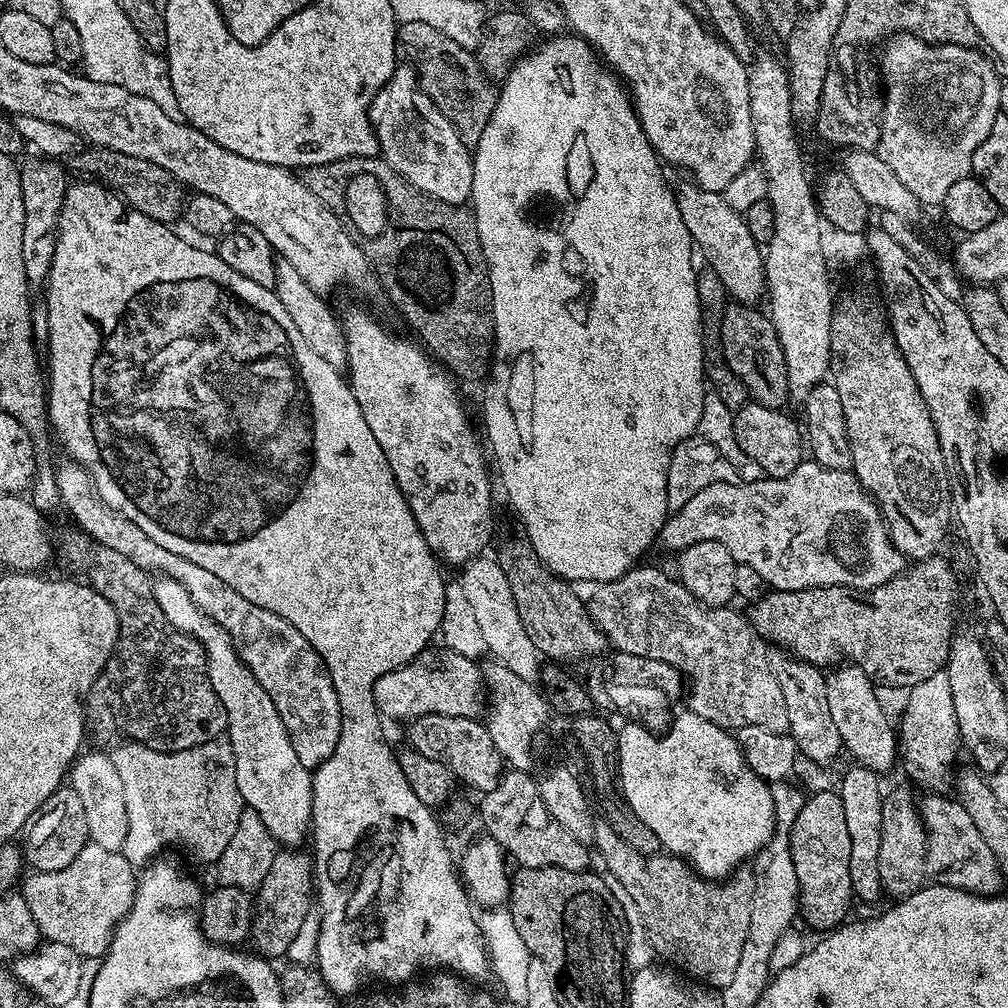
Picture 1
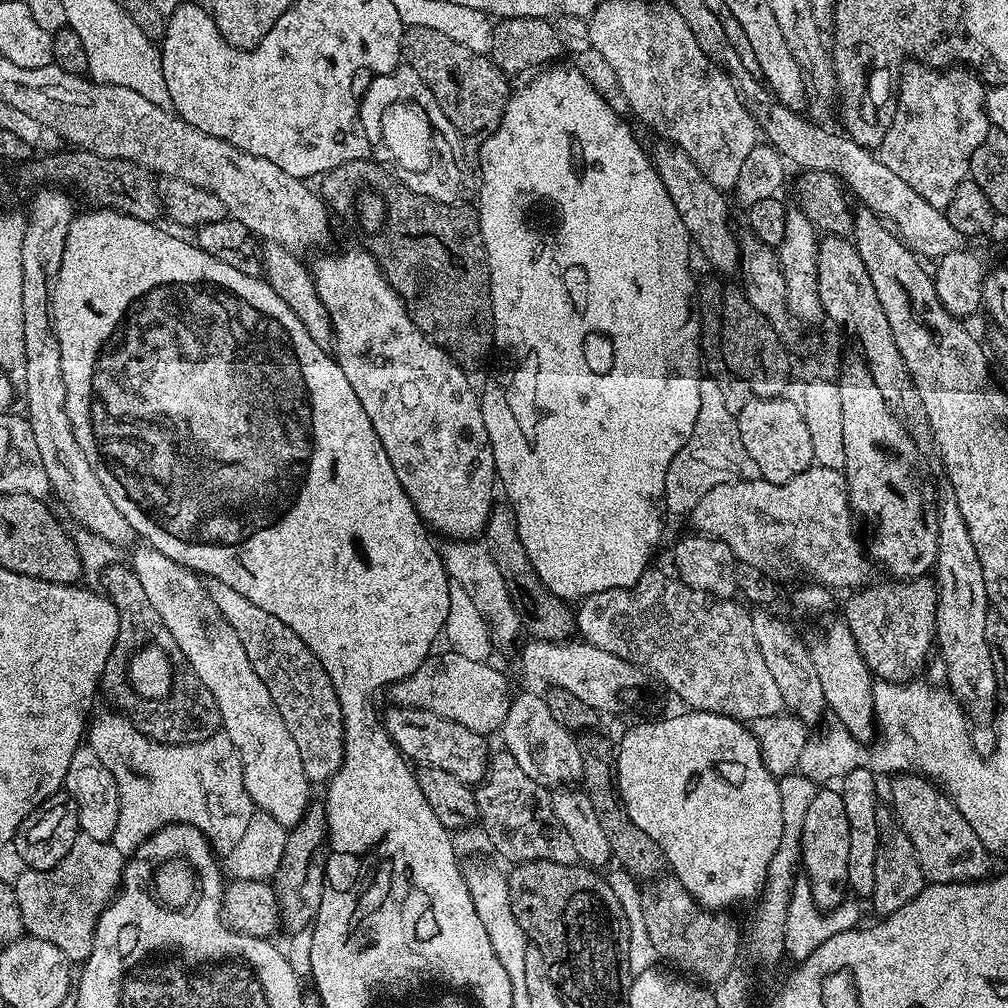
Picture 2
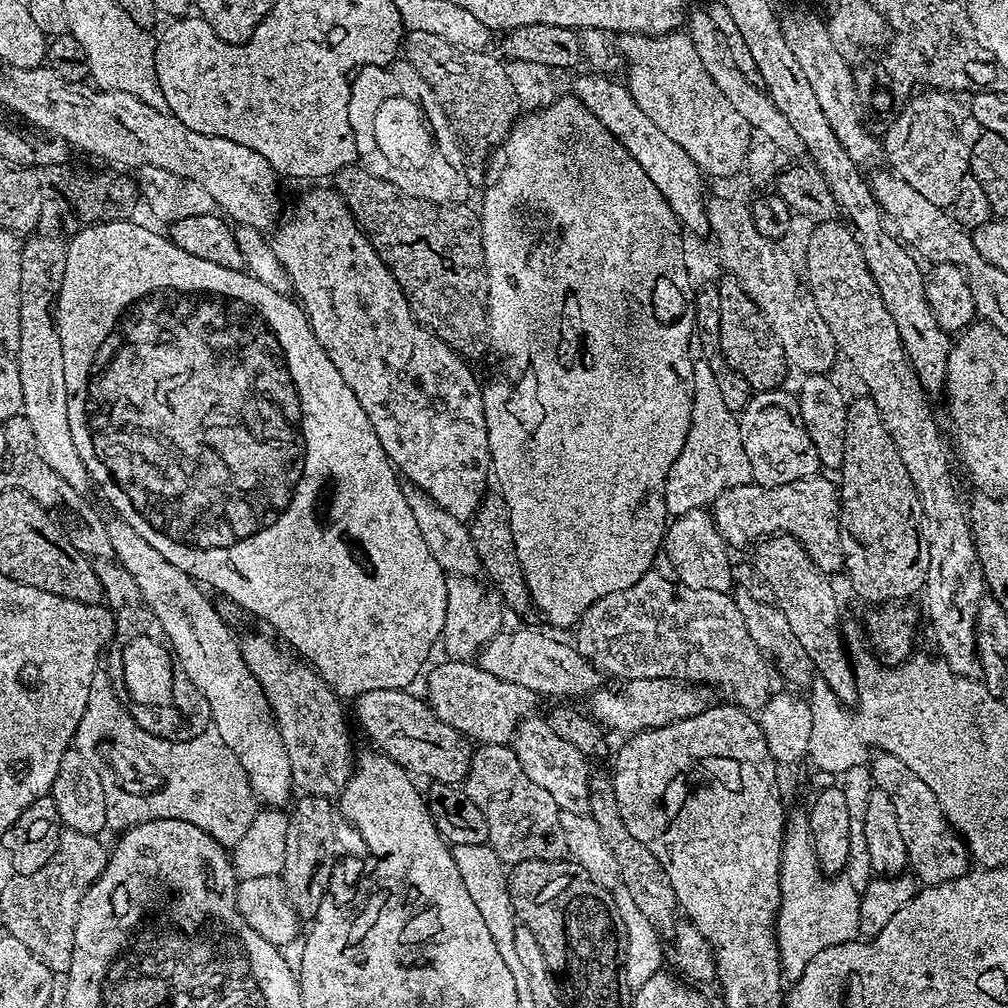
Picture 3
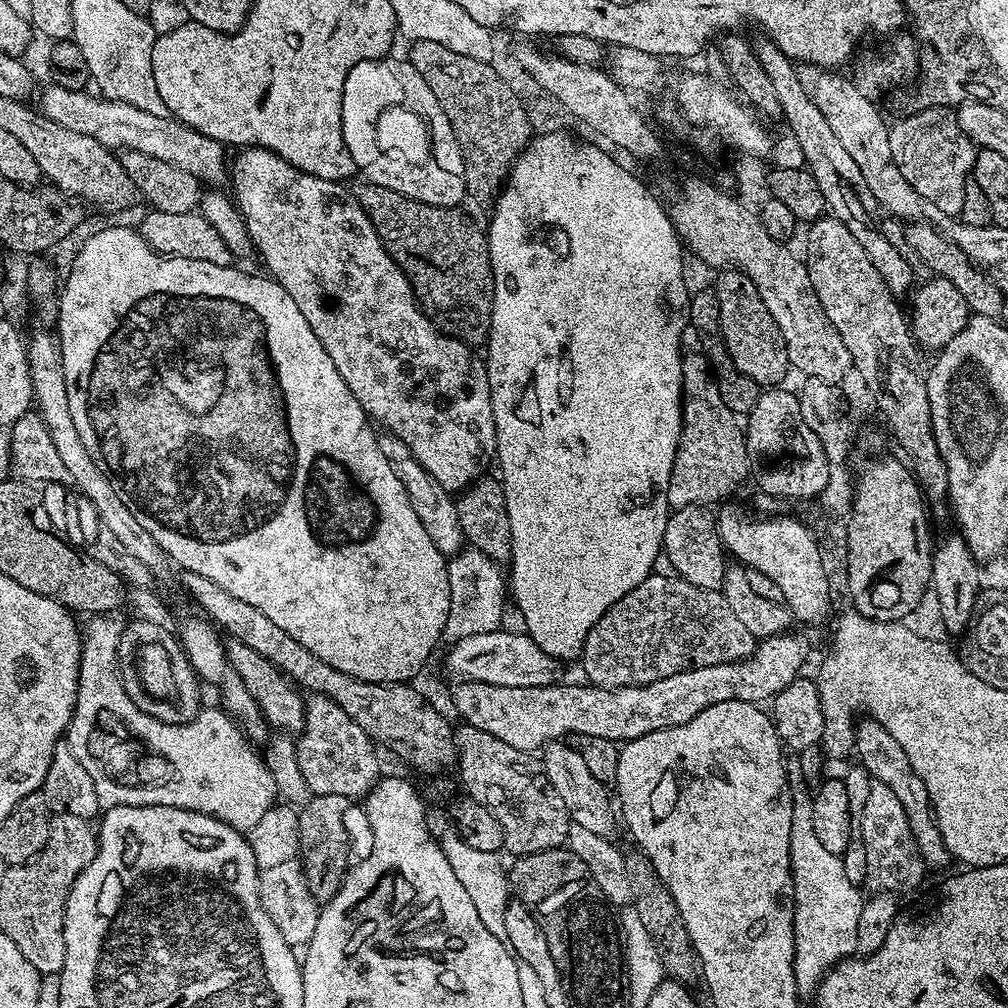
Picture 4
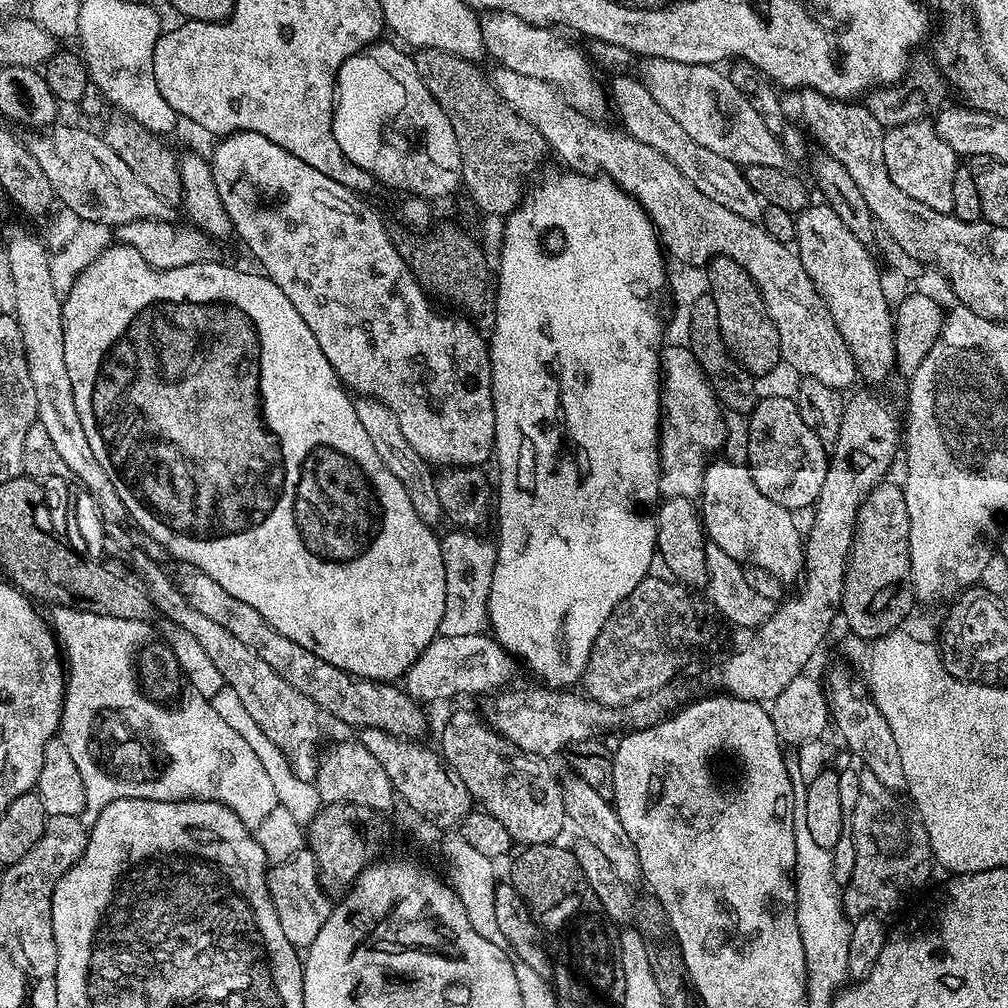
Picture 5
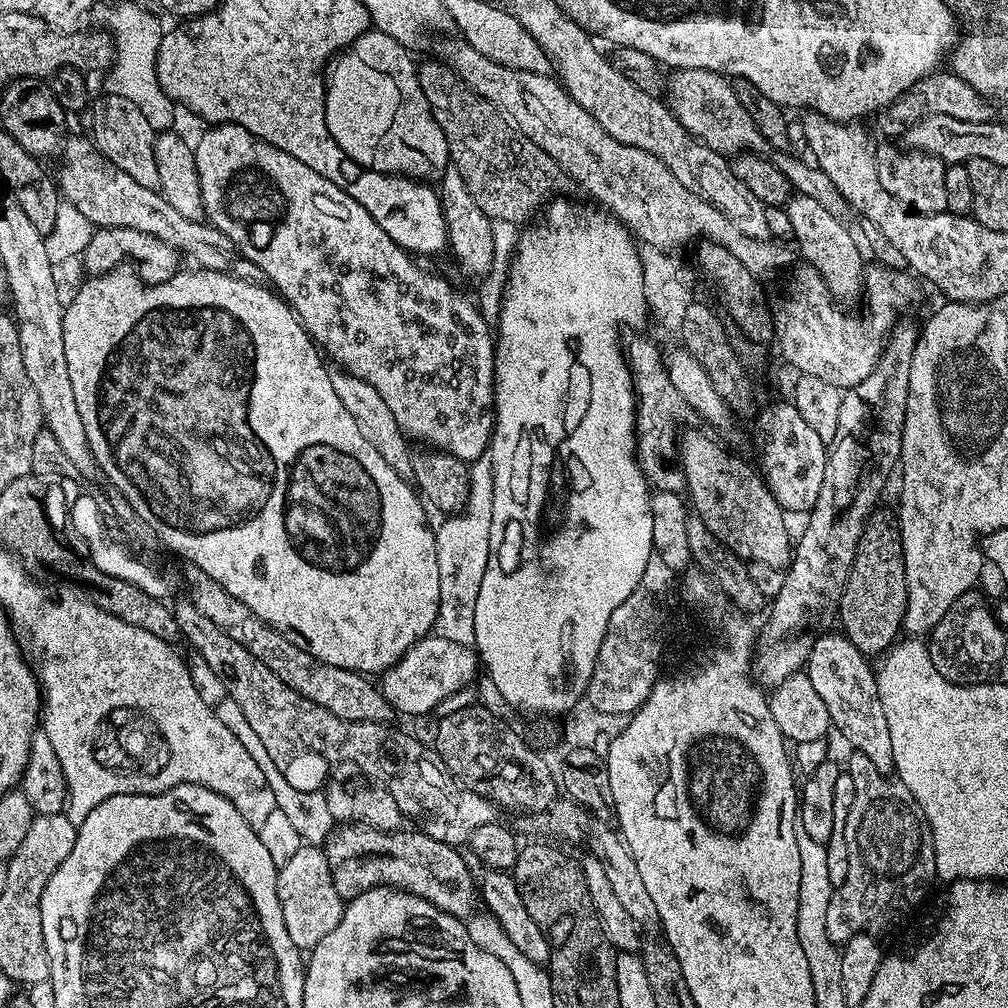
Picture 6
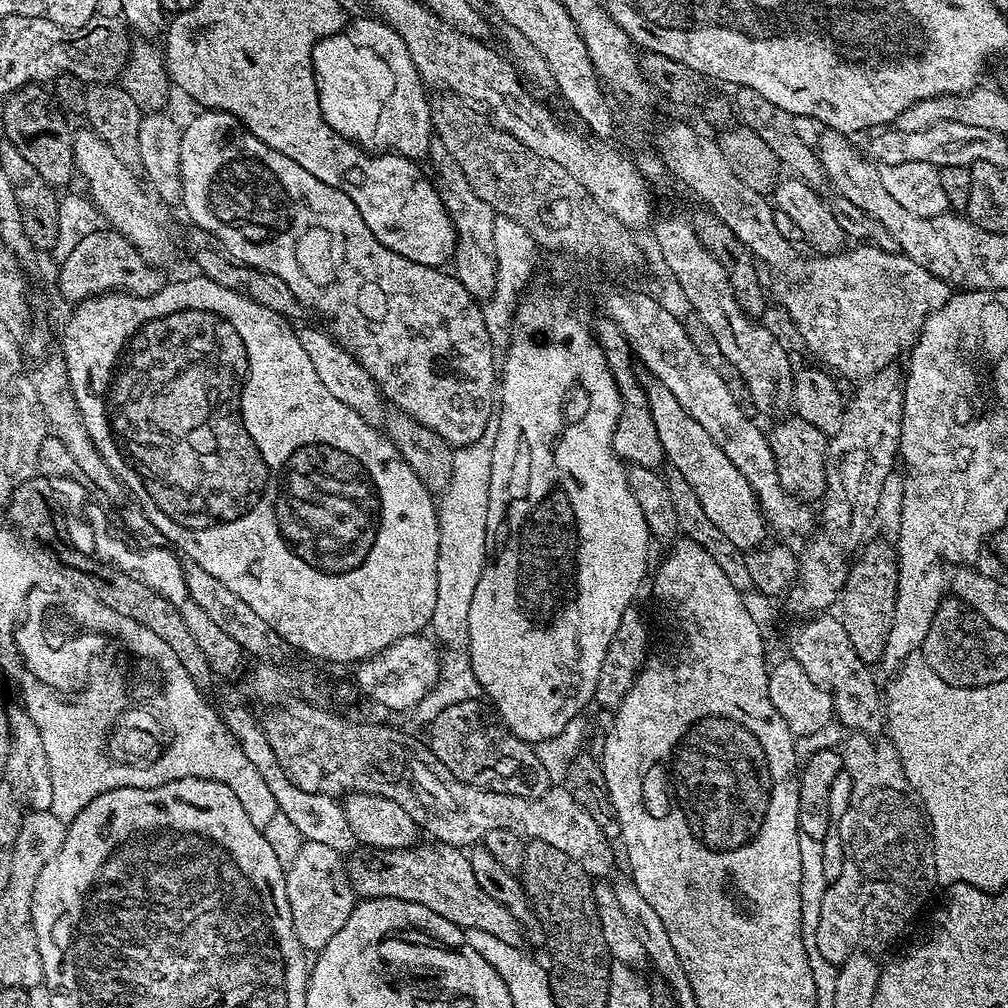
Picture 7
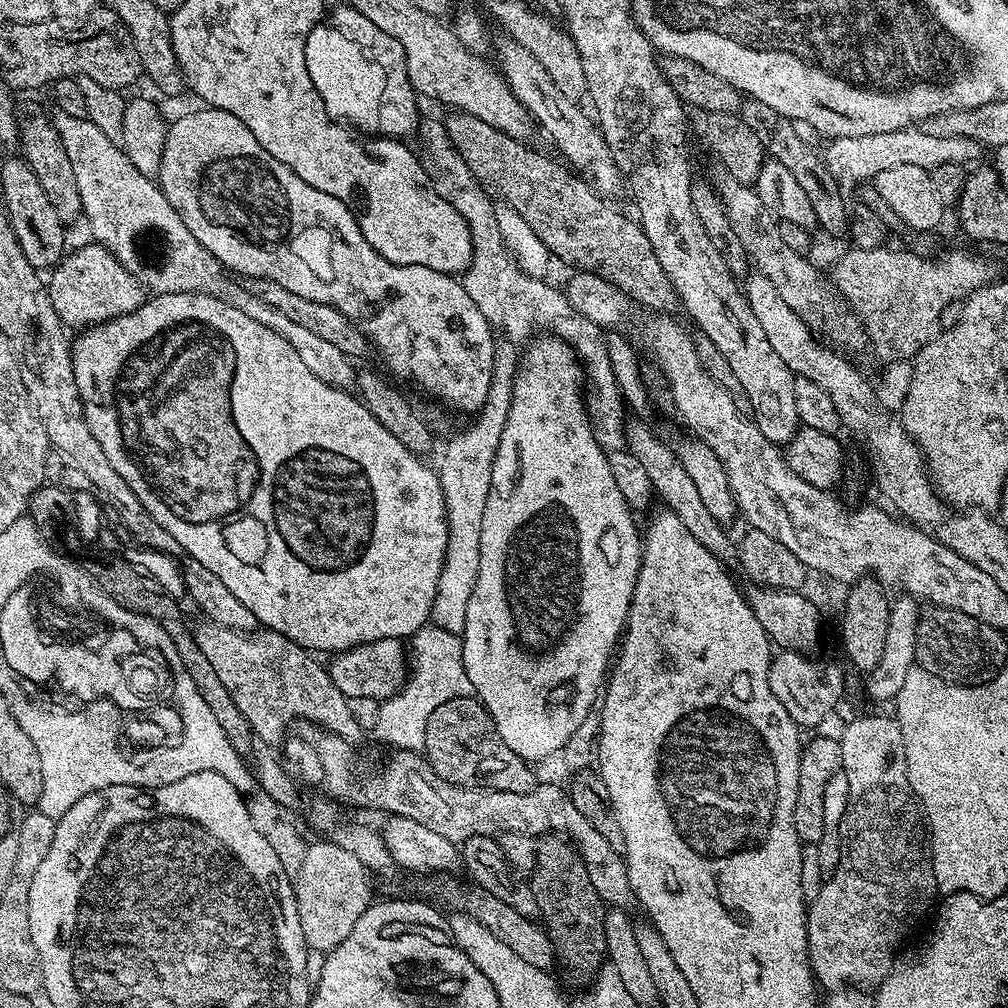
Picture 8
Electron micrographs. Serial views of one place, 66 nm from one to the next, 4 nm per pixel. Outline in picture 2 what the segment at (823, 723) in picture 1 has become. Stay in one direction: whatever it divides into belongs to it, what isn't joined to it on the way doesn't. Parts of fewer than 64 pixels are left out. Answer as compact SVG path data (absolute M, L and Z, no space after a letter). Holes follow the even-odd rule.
M760 606L752 612L754 636L758 638L758 648L762 650L762 658L778 682L778 690L782 690L782 698L787 711L796 716L802 723L815 726L823 716L826 716L821 679L811 658L811 647L800 641L800 636L780 616L775 616L772 610Z

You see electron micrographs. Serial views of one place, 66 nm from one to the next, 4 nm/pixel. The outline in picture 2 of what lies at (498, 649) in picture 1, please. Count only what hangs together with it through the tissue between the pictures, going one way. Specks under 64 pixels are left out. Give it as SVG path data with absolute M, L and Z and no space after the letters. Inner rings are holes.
M444 538L439 541L438 547L451 583L460 585L462 590L466 590L466 594L470 594L470 602L478 606L478 614L482 614L482 618L488 623L493 641L497 645L514 643L519 636L522 636L520 615L506 586L506 578L502 578L498 566L494 566L494 558L490 558L487 544L479 539Z

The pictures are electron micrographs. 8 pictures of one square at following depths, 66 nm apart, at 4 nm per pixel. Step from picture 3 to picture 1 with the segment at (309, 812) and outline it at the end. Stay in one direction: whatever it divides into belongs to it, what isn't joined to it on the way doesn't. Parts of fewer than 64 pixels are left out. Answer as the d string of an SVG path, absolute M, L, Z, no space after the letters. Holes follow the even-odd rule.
M304 850L277 851L266 878L254 892L254 919L250 933L250 944L259 955L265 958L284 956L288 947L300 936L308 911L314 908L314 860Z

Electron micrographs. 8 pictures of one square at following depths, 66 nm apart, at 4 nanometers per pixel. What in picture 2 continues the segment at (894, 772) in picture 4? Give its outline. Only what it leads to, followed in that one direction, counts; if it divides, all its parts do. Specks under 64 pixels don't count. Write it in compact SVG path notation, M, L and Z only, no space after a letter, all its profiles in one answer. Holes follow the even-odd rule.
M900 774L892 784L892 804L900 819L899 828L918 854L918 866L929 884L983 880L989 875L990 853L974 834L970 822L962 818L956 804L931 780L919 774Z

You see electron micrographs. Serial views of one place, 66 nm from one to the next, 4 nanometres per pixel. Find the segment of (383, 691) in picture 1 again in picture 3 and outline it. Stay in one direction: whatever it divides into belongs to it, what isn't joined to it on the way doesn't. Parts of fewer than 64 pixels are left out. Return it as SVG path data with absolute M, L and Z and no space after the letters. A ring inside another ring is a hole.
M445 659L428 676L427 703L442 722L454 726L469 741L477 745L508 744L516 734L516 727L524 717L533 715L532 708L538 703L535 692L526 690L526 686L518 686L514 682L504 682L494 674L488 674L480 668L479 663L467 660Z

